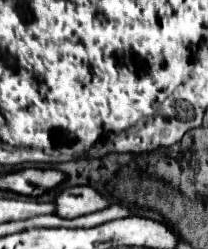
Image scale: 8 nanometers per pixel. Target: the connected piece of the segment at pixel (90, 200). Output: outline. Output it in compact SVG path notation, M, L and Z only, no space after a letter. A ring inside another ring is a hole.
M90 186L66 188L56 198L56 214L62 218L78 218L84 214L104 210L108 206L110 206L110 200Z

